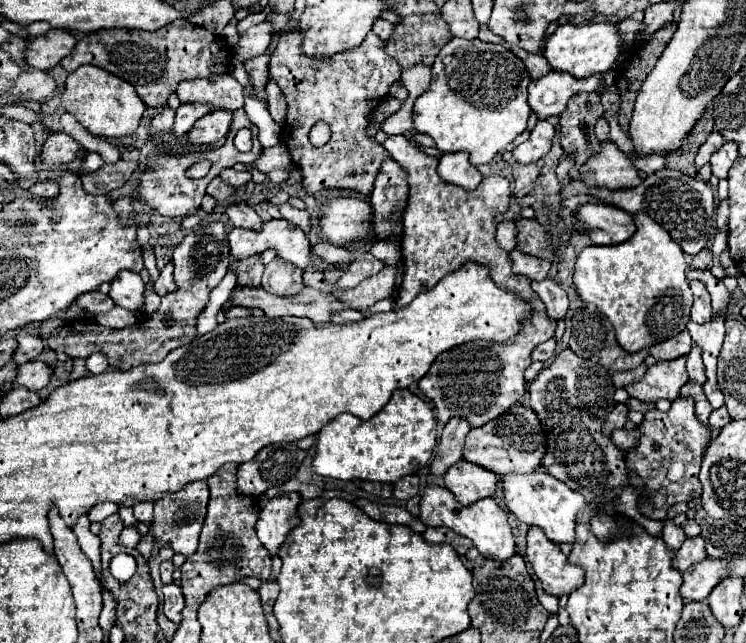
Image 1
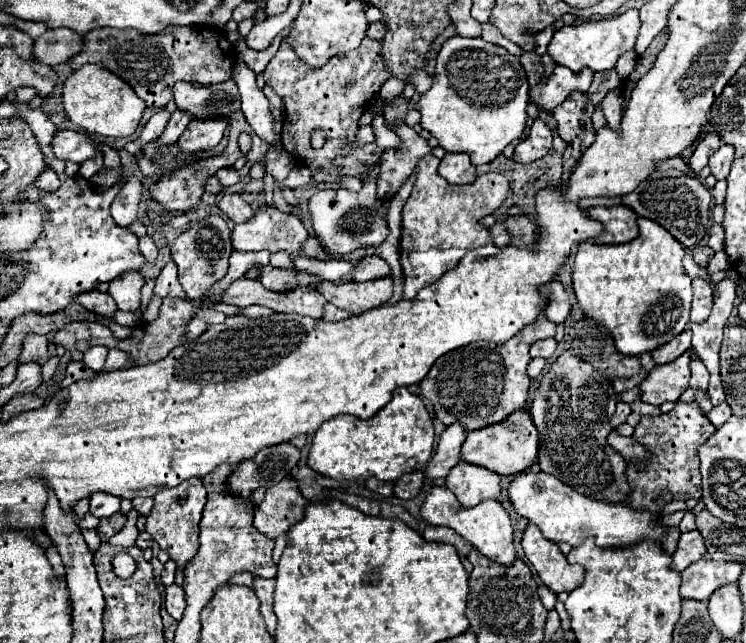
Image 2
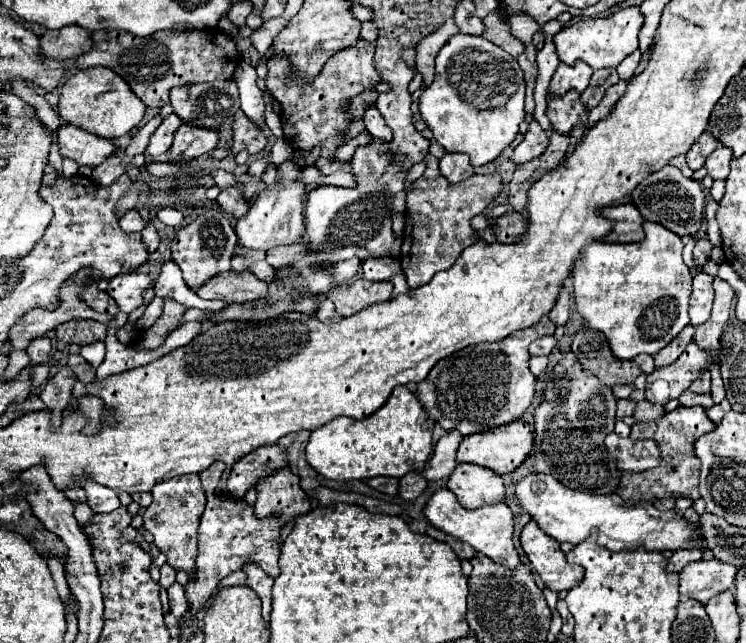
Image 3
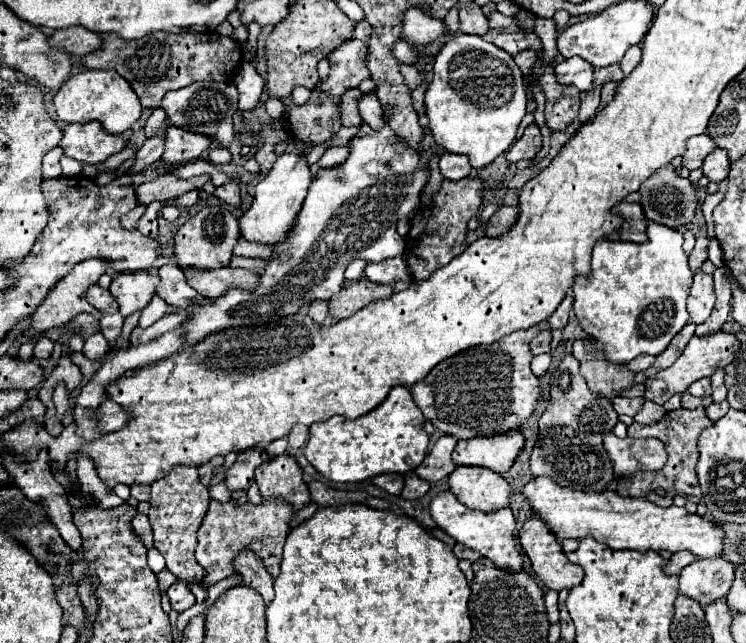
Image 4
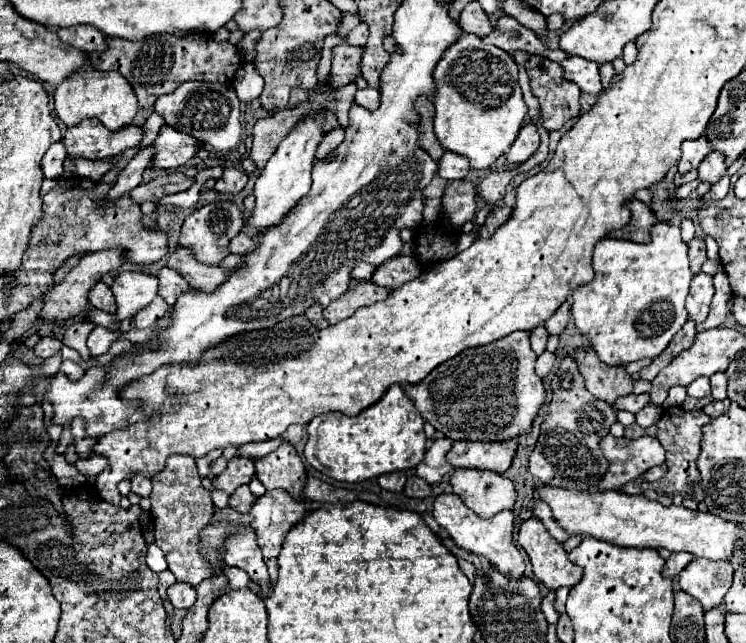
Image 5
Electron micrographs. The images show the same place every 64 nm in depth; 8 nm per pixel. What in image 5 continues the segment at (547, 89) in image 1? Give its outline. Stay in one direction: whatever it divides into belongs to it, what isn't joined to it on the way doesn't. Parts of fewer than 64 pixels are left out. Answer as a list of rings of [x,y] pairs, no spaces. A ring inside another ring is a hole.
[[[570,56],[562,62],[562,68],[564,68],[564,78],[570,80],[570,82],[576,82],[582,92],[598,94],[602,90],[600,72],[598,72],[596,62]]]

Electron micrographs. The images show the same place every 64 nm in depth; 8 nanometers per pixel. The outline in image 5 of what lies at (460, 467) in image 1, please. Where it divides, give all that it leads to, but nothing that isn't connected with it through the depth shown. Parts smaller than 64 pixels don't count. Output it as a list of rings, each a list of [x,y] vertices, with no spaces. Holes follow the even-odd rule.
[[[458,468],[454,470],[450,484],[454,494],[458,494],[480,518],[490,518],[500,510],[512,510],[516,502],[514,482],[496,472]]]

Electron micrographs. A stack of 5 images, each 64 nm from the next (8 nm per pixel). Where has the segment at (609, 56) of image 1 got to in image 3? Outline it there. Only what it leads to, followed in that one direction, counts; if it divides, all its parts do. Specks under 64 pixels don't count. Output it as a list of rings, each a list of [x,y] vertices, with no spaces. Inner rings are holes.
[[[626,6],[602,18],[586,18],[584,22],[562,28],[554,36],[558,58],[566,64],[574,64],[574,60],[584,60],[594,70],[618,66],[630,52],[638,48],[638,34],[642,26],[644,14],[640,12],[638,6]]]

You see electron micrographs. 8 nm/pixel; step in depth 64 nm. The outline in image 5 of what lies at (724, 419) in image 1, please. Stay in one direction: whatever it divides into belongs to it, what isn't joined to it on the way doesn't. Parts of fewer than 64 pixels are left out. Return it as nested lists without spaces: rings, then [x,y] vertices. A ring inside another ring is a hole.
[[[726,398],[726,400],[722,400],[722,402],[710,402],[708,406],[704,406],[704,408],[702,408],[702,412],[704,412],[704,414],[708,414],[710,418],[716,418],[716,416],[724,414],[724,412],[728,410],[728,406],[730,406],[730,400]]]

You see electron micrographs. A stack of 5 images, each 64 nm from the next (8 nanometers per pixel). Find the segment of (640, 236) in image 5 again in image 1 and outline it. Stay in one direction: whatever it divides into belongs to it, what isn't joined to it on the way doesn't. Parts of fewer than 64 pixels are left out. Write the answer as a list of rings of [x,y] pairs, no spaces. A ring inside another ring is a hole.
[[[582,204],[576,210],[580,230],[590,236],[593,245],[615,245],[634,236],[632,214],[612,204]]]

